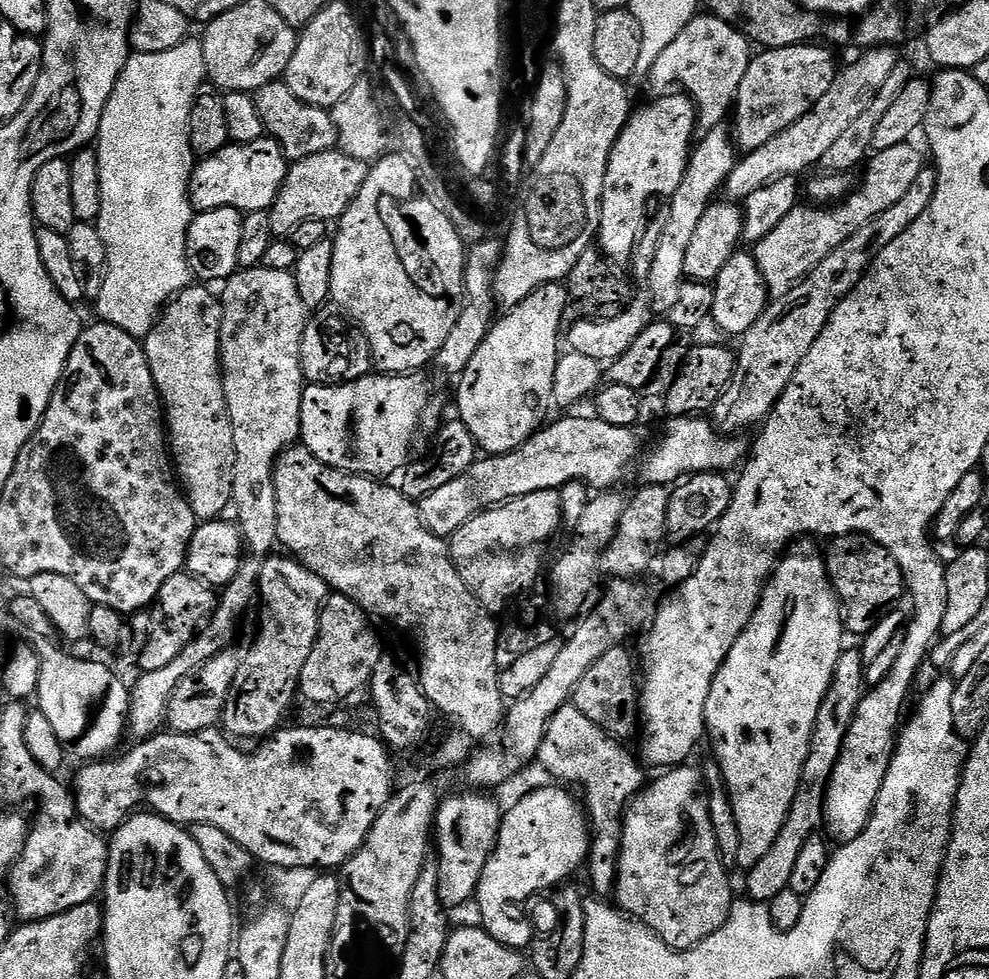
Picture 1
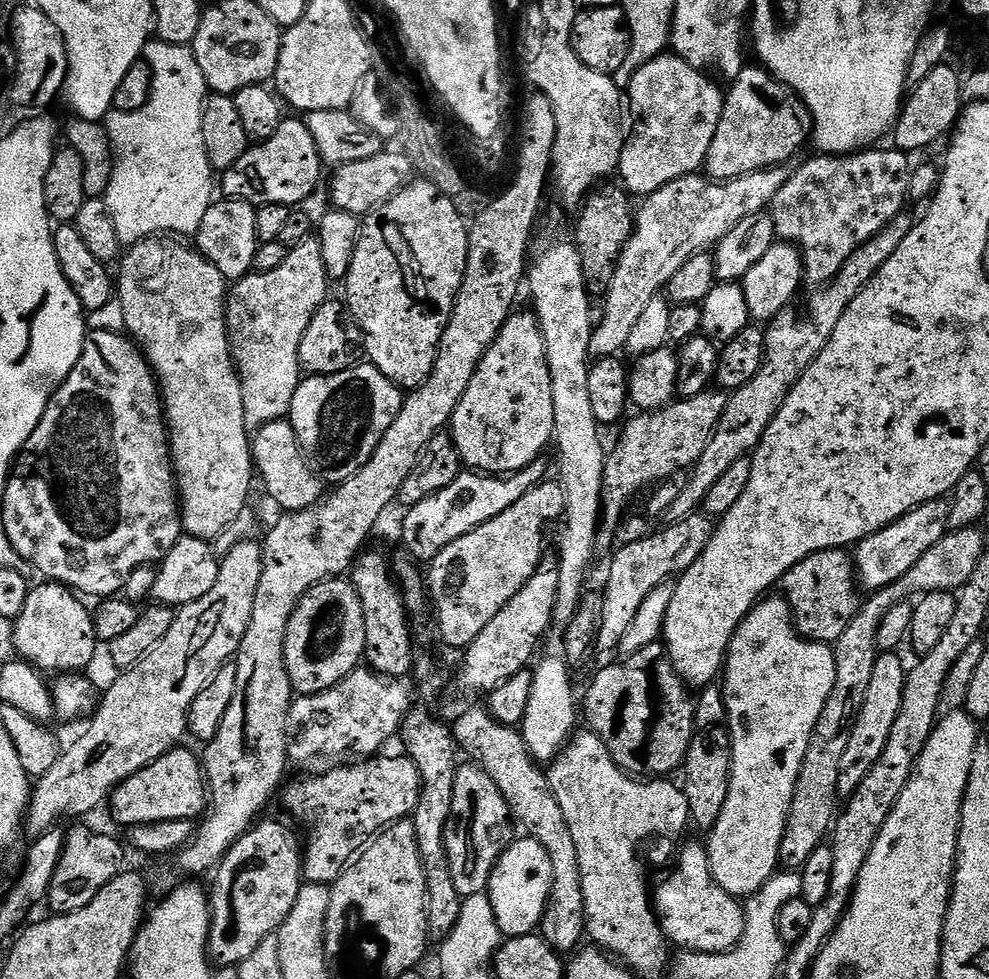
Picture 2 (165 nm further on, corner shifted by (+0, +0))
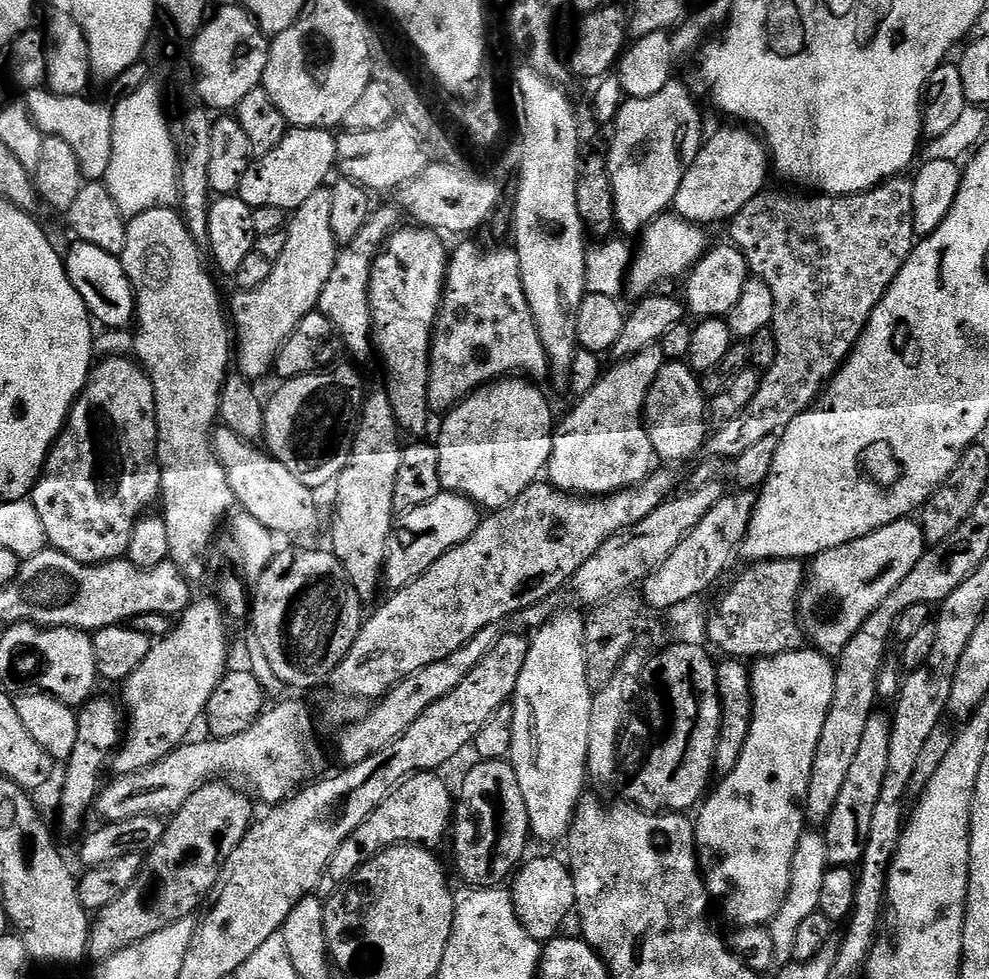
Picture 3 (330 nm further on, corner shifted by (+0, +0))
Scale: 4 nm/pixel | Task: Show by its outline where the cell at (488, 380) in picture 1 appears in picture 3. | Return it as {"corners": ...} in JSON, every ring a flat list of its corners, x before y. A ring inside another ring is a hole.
{"corners":[[512,374,476,389,443,417,444,425,440,428,440,440,436,444,443,491,465,496,481,509,495,510,514,502,522,490,541,479,552,453,554,420,552,424,552,408,547,398,535,387,539,388,531,379]]}

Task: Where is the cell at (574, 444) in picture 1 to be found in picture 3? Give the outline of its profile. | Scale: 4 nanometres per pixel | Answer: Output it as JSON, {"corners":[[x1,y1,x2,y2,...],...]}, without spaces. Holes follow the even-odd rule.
{"corners":[[443,490,430,502,403,513,395,521,390,534,383,583,395,590,414,582,419,576,426,574,426,570,430,570,430,566,434,566,434,562,438,562,442,554,466,542,466,538,470,538,470,534,474,534,474,530,480,525,481,519,481,509,472,501,456,492]]}

